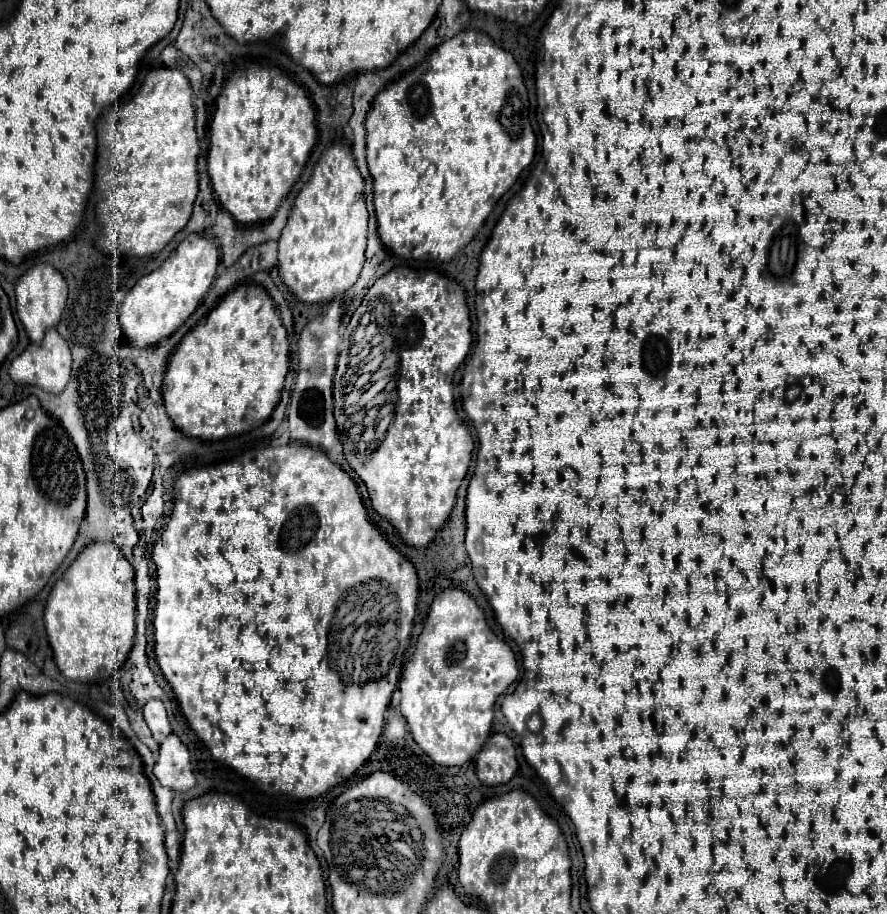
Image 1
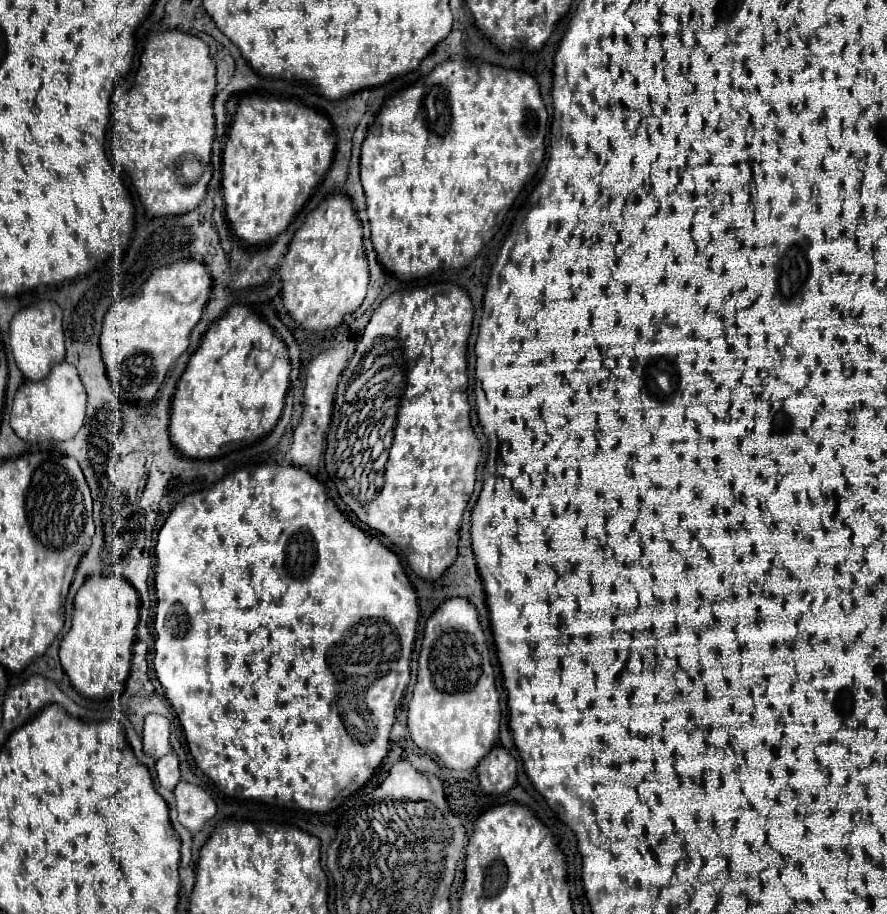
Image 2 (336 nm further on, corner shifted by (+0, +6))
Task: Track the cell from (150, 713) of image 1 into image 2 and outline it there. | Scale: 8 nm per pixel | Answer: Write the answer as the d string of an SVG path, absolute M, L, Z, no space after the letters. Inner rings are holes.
M146 715L142 739L144 739L144 753L146 755L150 755L154 759L168 755L168 751L172 751L168 719L162 715Z

